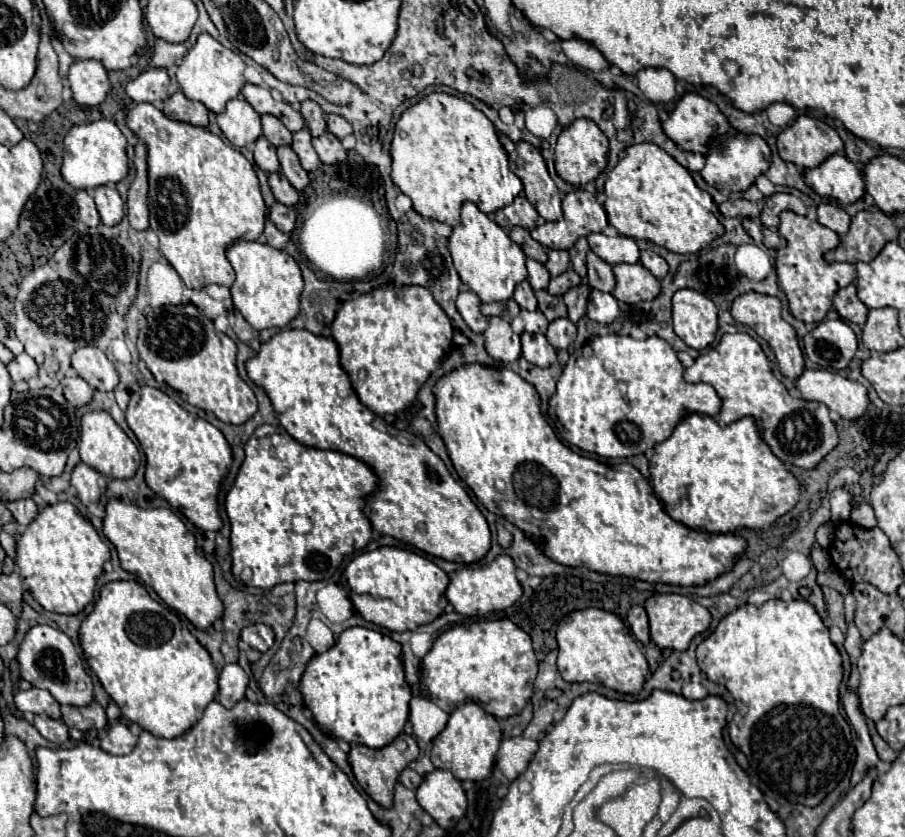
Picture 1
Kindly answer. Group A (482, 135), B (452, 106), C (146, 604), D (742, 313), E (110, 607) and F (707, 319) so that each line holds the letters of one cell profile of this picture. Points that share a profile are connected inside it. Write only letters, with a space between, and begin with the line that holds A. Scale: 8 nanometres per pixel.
A B
C E
D
F

